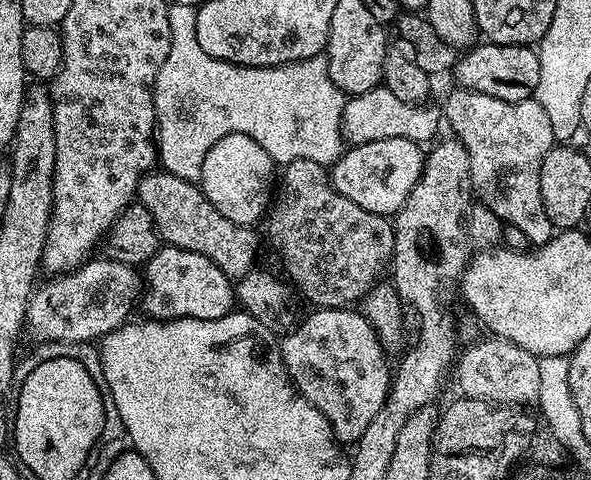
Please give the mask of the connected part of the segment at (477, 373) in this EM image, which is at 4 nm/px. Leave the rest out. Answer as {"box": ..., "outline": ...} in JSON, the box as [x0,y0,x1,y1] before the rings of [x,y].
{"box":[455,335,539,407],"outline":[[[489,335],[486,338],[486,341],[475,342],[466,353],[464,350],[456,362],[455,377],[457,373],[460,392],[476,401],[503,406],[521,407],[524,401],[536,402],[539,395],[538,357],[501,337]]]}

